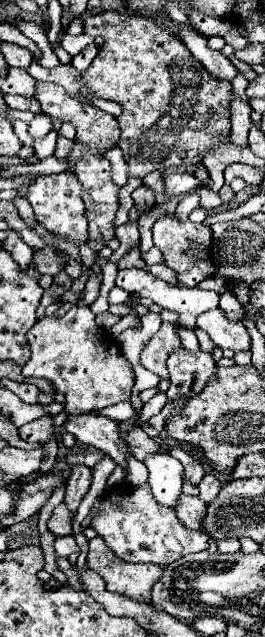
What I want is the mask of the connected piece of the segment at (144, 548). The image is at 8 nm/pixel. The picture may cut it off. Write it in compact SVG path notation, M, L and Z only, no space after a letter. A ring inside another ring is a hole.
M147 484L125 492L121 498L121 506L109 504L109 492L107 492L97 518L93 518L91 522L91 528L95 528L97 534L105 536L103 540L113 550L113 554L117 554L117 558L125 562L145 562L165 566L167 562L173 562L185 554L209 548L209 536L205 532L185 530L173 510L161 506L159 502L153 502L153 494L149 494Z

